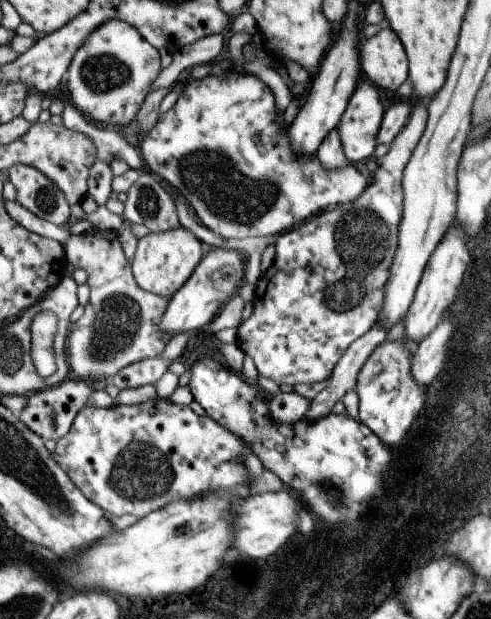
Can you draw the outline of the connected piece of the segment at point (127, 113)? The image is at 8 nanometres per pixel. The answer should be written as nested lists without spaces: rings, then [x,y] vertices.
[[[112,19],[105,26],[98,27],[98,31],[95,31],[90,39],[86,39],[86,45],[74,55],[74,61],[67,76],[68,90],[71,101],[88,119],[123,129],[130,121],[136,120],[151,93],[154,81],[158,79],[162,71],[158,49],[130,23]]]

